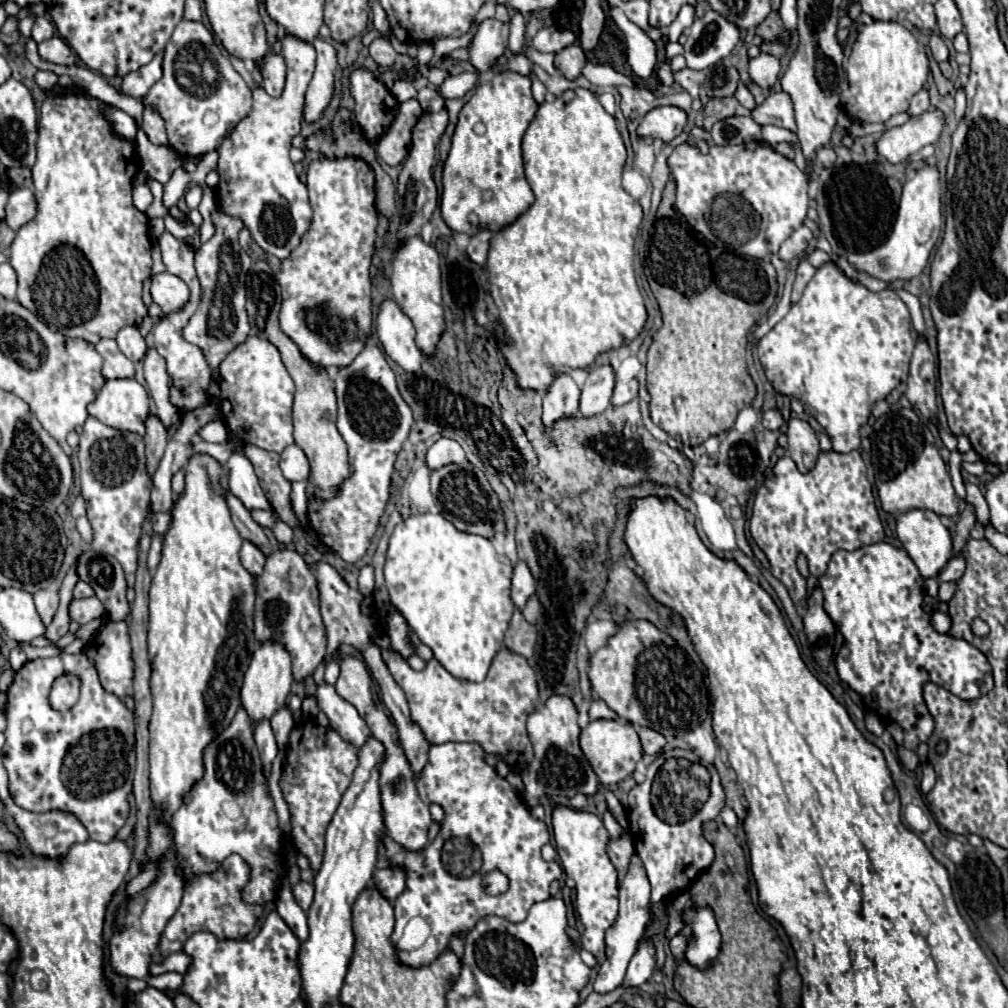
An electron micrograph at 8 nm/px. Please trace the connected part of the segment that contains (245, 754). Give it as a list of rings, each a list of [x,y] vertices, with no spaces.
[[[240,708],[238,712],[236,712],[236,716],[234,716],[234,720],[232,720],[232,724],[206,748],[206,752],[204,752],[204,766],[206,766],[206,774],[204,774],[204,778],[202,778],[202,782],[198,782],[198,784],[194,784],[194,788],[184,796],[184,802],[182,802],[182,806],[180,806],[180,810],[172,816],[172,836],[174,836],[174,844],[176,844],[176,850],[178,850],[178,864],[180,864],[180,870],[184,872],[186,876],[186,884],[188,880],[195,876],[196,874],[202,874],[202,872],[214,872],[220,864],[222,864],[222,860],[228,856],[228,854],[240,854],[244,860],[246,860],[246,864],[250,866],[250,870],[252,870],[252,878],[250,878],[250,882],[248,882],[248,900],[250,900],[250,904],[266,904],[266,902],[270,902],[270,900],[274,900],[276,898],[276,882],[284,876],[284,864],[282,864],[282,844],[280,844],[280,830],[278,830],[278,818],[276,818],[276,810],[274,810],[274,802],[272,802],[272,798],[270,798],[270,794],[268,794],[268,784],[266,784],[266,778],[262,776],[262,766],[260,766],[260,756],[258,756],[258,750],[256,750],[256,744],[254,744],[254,732],[252,732],[252,724],[250,724],[250,718],[248,718],[248,714]]]

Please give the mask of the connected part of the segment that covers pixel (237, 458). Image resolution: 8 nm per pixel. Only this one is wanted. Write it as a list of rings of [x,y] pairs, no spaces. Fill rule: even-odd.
[[[238,448],[232,450],[226,462],[226,468],[228,468],[228,490],[234,496],[238,496],[248,510],[260,508],[260,510],[268,510],[274,514],[272,504],[268,502],[264,490],[260,488],[252,462],[248,462],[248,458],[240,454]]]

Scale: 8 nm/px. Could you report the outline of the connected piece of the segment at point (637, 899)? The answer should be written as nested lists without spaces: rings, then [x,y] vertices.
[[[634,854],[630,860],[630,868],[626,878],[620,884],[620,910],[618,910],[618,920],[616,924],[606,932],[606,960],[600,964],[598,976],[594,980],[594,992],[606,994],[612,992],[614,988],[618,988],[624,980],[628,962],[632,958],[632,954],[636,952],[638,940],[642,938],[646,924],[650,920],[650,882],[644,870],[644,864],[640,862],[640,858]]]

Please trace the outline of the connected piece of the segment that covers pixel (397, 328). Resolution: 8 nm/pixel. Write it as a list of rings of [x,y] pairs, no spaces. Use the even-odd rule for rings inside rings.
[[[386,298],[380,304],[376,318],[376,334],[384,352],[408,372],[416,372],[422,364],[422,350],[416,346],[416,332],[410,318],[400,310],[400,306]]]

